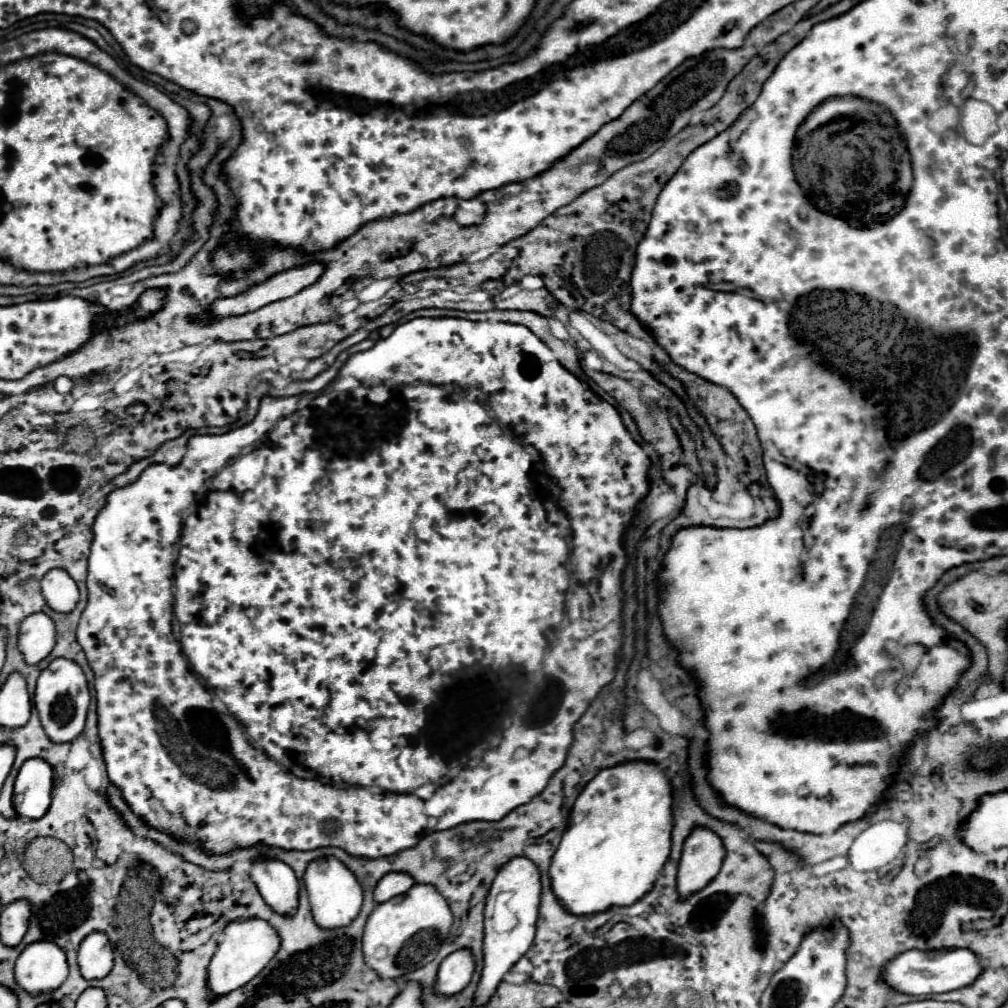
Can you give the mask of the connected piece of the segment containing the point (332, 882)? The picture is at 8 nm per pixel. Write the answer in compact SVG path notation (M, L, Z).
M325 857L313 861L307 871L305 871L305 889L309 893L309 903L311 903L311 913L313 919L319 927L323 929L339 929L349 925L361 909L363 901L363 891L355 879L355 875L335 857Z

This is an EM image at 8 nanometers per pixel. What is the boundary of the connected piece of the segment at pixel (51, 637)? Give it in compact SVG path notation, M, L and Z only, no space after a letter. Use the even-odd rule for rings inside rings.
M45 613L29 615L21 621L17 649L27 665L43 661L55 645L55 623Z

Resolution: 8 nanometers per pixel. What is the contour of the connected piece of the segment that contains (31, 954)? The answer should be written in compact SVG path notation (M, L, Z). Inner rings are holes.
M51 941L27 945L15 963L17 985L33 997L59 989L67 973L65 953Z

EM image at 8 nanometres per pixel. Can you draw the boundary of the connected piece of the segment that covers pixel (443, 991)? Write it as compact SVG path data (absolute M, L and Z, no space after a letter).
M467 949L451 953L441 961L433 989L437 989L437 995L441 997L457 995L471 981L473 969L475 969L475 963Z

